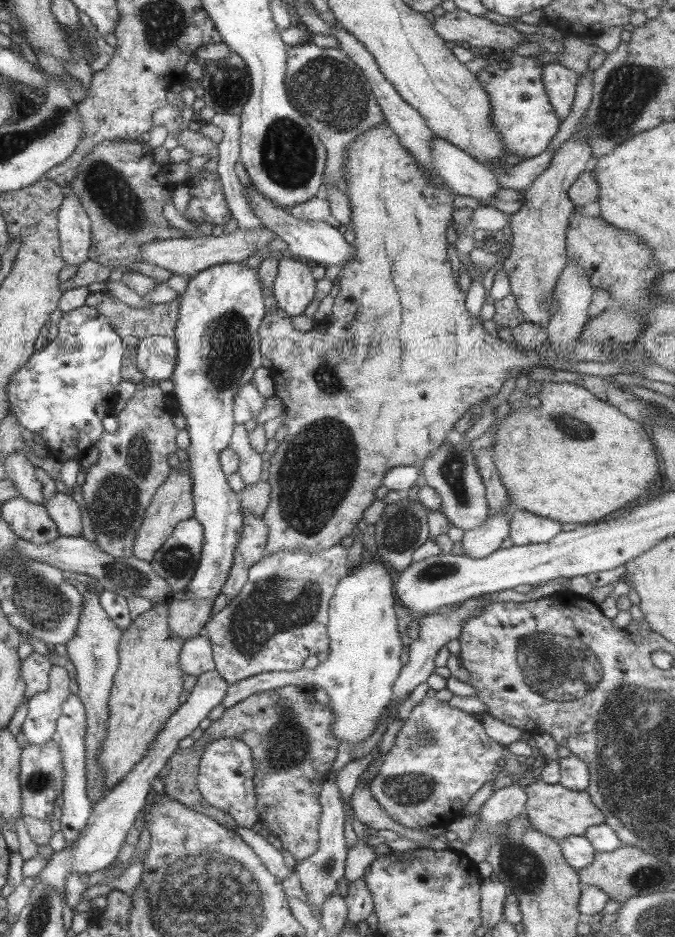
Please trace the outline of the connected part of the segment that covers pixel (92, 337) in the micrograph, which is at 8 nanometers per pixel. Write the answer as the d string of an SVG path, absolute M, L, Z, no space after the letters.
M85 304L64 314L58 324L58 337L50 341L44 350L34 354L22 369L13 374L6 391L9 394L9 411L16 415L22 428L42 436L50 446L51 455L58 456L59 460L64 462L70 458L80 460L91 446L96 447L96 442L104 434L102 420L113 414L118 398L116 388L123 380L121 370L125 345L112 328L110 320L102 316L96 308Z

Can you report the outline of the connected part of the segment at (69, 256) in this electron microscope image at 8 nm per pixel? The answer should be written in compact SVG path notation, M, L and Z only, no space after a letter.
M66 191L58 212L57 225L65 267L78 267L91 256L91 221L78 201L78 196L69 191Z

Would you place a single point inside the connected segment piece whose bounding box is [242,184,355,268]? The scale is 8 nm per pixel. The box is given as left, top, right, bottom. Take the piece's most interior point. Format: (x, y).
(316, 241)

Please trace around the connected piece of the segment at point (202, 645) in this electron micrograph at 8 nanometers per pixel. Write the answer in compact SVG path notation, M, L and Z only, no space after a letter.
M206 632L185 640L180 651L180 667L188 676L200 676L215 670L213 650Z

